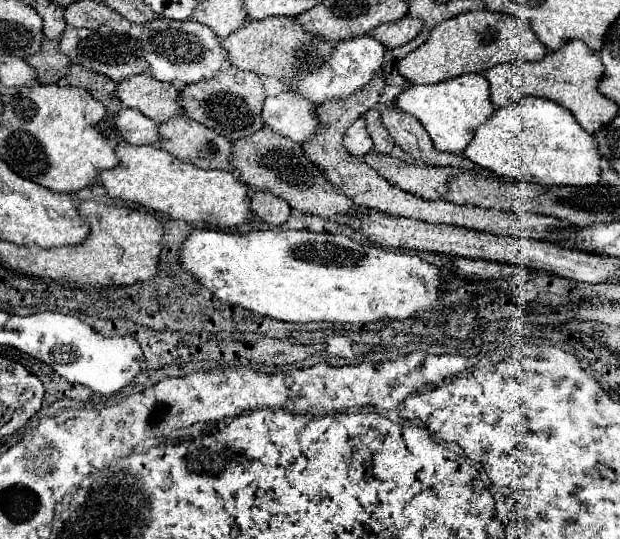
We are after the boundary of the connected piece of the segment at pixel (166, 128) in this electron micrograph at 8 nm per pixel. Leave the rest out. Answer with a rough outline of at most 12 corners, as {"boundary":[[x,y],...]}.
{"boundary":[[190,118],[160,124],[160,148],[232,172],[232,142]]}

